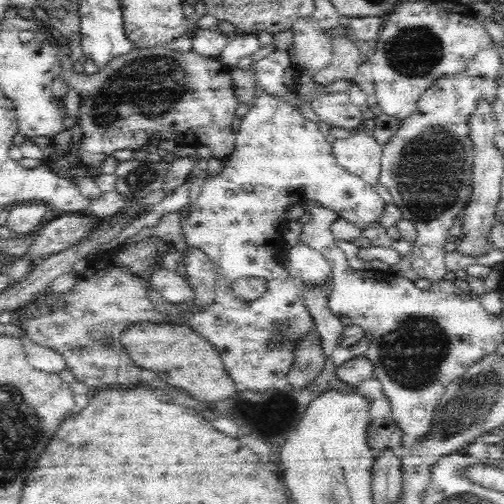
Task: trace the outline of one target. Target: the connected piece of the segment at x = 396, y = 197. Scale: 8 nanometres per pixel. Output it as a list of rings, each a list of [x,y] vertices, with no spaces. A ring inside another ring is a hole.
[[[494,48],[489,49],[476,56],[465,72],[438,78],[422,94],[415,111],[400,121],[393,136],[381,146],[379,181],[391,192],[393,203],[402,211],[404,219],[412,221],[416,227],[417,237],[412,242],[413,254],[410,262],[418,279],[428,280],[430,286],[438,286],[446,280],[448,274],[444,245],[447,236],[455,231],[458,221],[456,217],[459,218],[463,213],[471,193],[474,147],[470,139],[470,120],[482,100],[490,105],[494,104],[502,60],[501,52]]]

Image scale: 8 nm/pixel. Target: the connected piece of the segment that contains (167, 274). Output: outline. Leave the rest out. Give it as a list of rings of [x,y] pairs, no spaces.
[[[161,269],[150,278],[152,289],[172,304],[194,302],[195,294],[188,283],[175,271]]]

